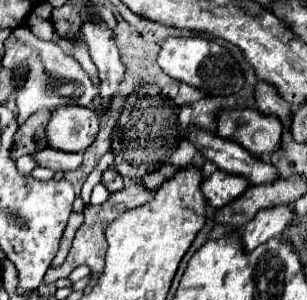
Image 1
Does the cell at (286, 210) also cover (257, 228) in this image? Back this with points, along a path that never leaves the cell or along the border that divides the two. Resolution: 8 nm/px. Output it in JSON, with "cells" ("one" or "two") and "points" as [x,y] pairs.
{"cells":"one","points":[[263,220]]}

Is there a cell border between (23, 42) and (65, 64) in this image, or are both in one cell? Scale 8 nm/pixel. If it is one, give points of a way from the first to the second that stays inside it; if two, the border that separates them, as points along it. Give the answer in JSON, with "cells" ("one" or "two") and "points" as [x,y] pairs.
{"cells":"one","points":[[46,48]]}

